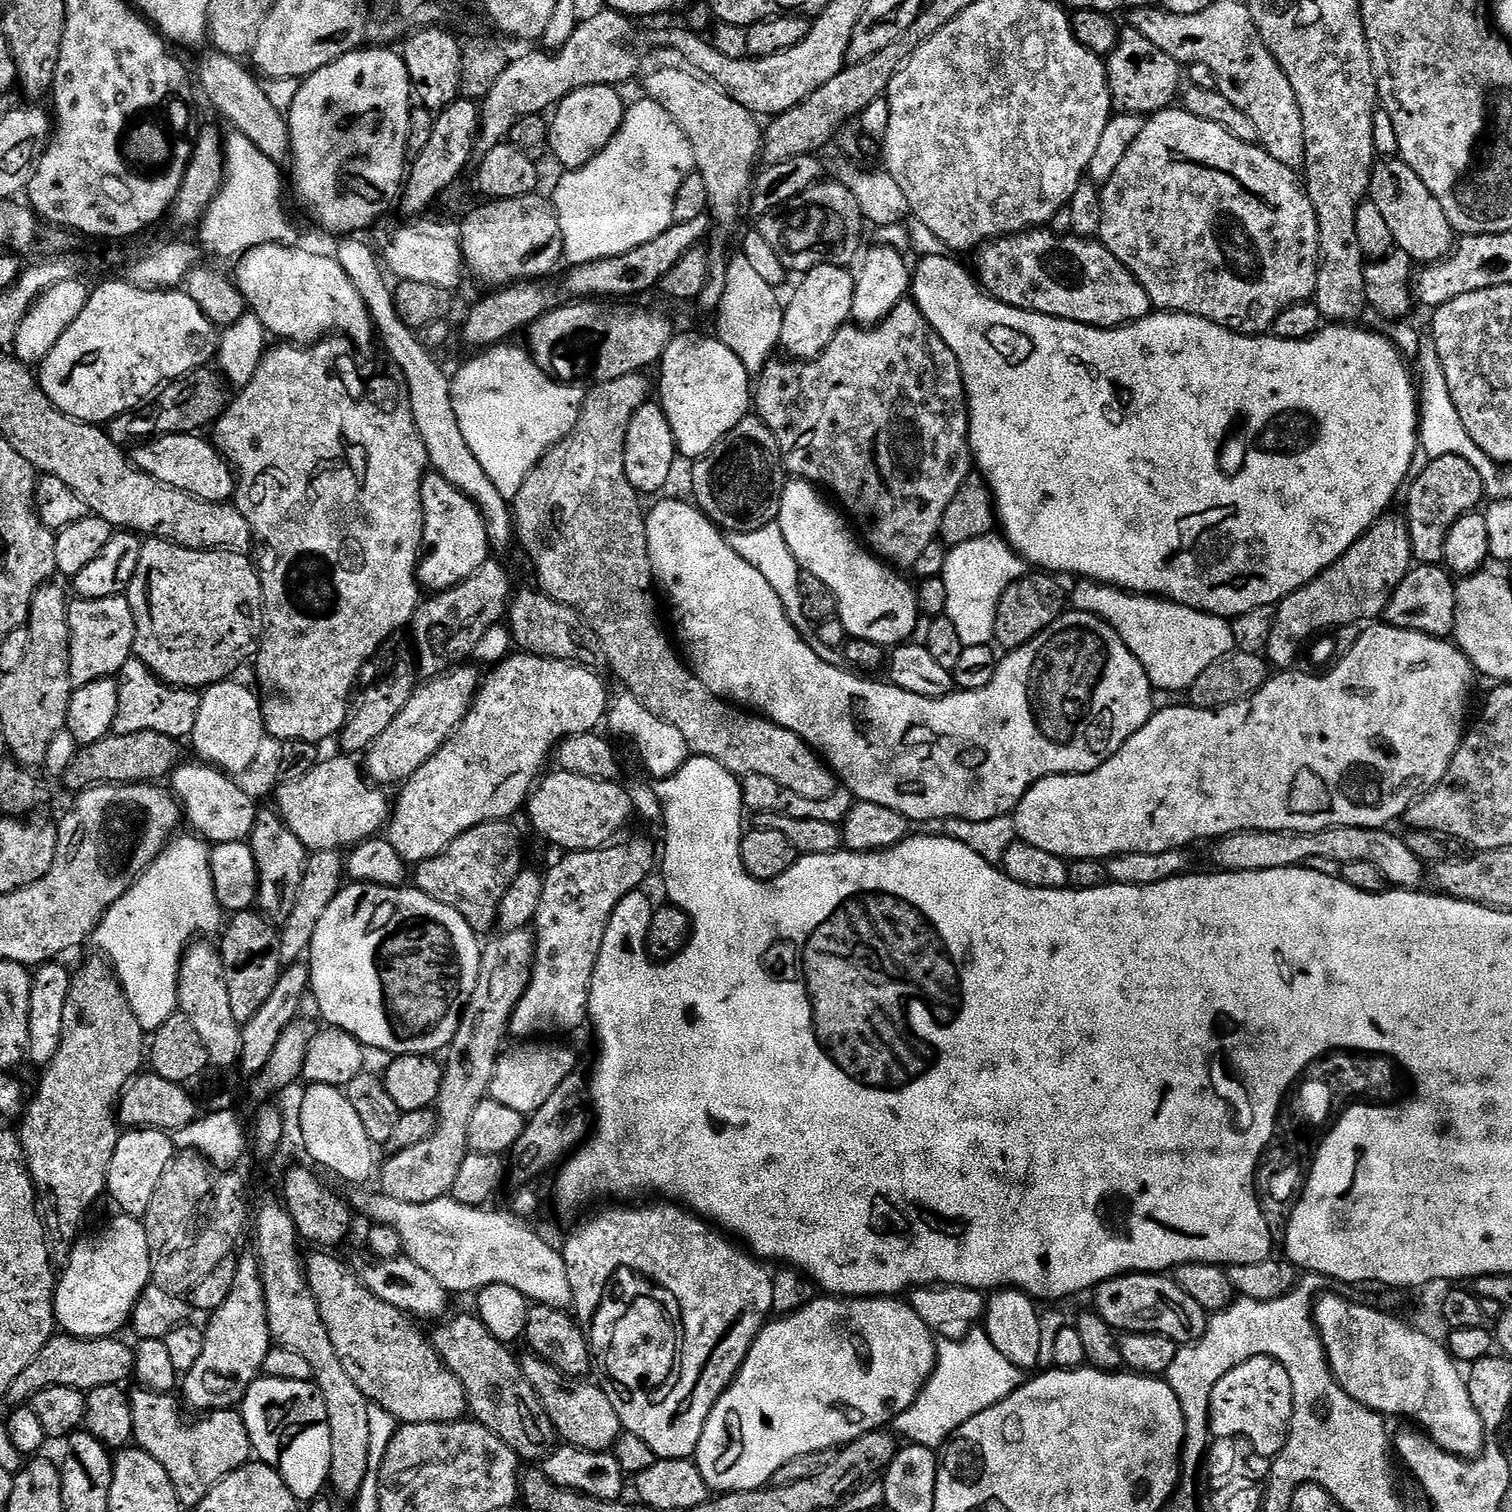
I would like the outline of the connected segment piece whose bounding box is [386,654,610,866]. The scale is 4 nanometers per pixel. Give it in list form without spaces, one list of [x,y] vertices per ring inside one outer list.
[[[512,654],[509,655],[507,660],[501,660],[499,664],[495,665],[491,669],[492,672],[489,674],[487,673],[486,679],[481,683],[479,692],[476,693],[474,697],[474,703],[472,706],[472,709],[468,711],[466,714],[466,718],[462,723],[460,723],[459,726],[456,728],[456,733],[453,734],[451,738],[448,739],[448,741],[445,742],[442,747],[438,750],[438,754],[434,754],[434,758],[430,758],[427,762],[425,762],[415,774],[410,777],[409,780],[404,781],[402,787],[399,789],[400,797],[395,797],[394,800],[394,807],[391,809],[390,812],[390,823],[387,825],[386,828],[386,839],[391,842],[391,844],[394,846],[396,850],[398,850],[400,857],[403,858],[404,863],[409,866],[415,866],[420,863],[422,863],[424,860],[429,860],[430,858],[434,858],[435,856],[440,855],[441,852],[444,852],[447,850],[447,848],[450,846],[450,842],[454,842],[454,838],[458,838],[462,834],[466,834],[466,830],[470,830],[474,826],[478,826],[479,824],[485,824],[486,822],[490,822],[491,820],[507,820],[509,818],[515,817],[515,812],[525,807],[528,802],[529,796],[532,795],[538,781],[545,775],[546,769],[544,767],[547,766],[548,760],[550,764],[550,757],[555,753],[560,741],[565,740],[567,736],[573,736],[574,734],[582,734],[583,732],[594,732],[597,731],[601,727],[602,721],[605,719],[606,713],[610,707],[610,695],[608,696],[608,688],[606,685],[604,685],[604,680],[602,677],[599,676],[599,671],[593,670],[591,667],[577,664],[571,660],[551,660],[550,658],[546,658],[545,656],[534,656],[531,654]]]

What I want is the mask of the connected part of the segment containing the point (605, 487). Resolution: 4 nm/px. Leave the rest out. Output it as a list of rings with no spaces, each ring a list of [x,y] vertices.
[[[644,374],[623,376],[610,382],[593,383],[585,391],[584,401],[580,407],[580,417],[572,433],[562,442],[555,444],[541,458],[538,466],[534,466],[534,470],[530,470],[526,482],[522,482],[522,490],[518,490],[514,501],[514,532],[518,537],[518,544],[521,544],[528,551],[528,556],[532,559],[533,566],[536,567],[536,580],[540,583],[537,584],[539,591],[543,592],[545,596],[550,597],[551,600],[557,600],[558,603],[570,606],[574,611],[580,613],[583,623],[587,624],[593,634],[600,639],[600,649],[604,651],[607,667],[612,667],[616,671],[617,678],[628,687],[625,688],[627,695],[638,698],[638,702],[642,702],[642,706],[646,706],[646,710],[650,710],[650,714],[658,714],[658,718],[662,718],[662,722],[670,722],[670,726],[677,728],[682,733],[682,738],[686,738],[686,746],[689,753],[705,756],[706,758],[714,758],[714,762],[726,766],[726,770],[733,772],[737,778],[743,778],[746,774],[762,774],[766,778],[774,778],[774,782],[779,782],[781,786],[786,786],[786,790],[794,790],[794,794],[802,794],[802,798],[814,798],[815,800],[830,798],[830,794],[834,794],[834,790],[838,786],[838,777],[828,767],[827,763],[821,759],[818,753],[805,740],[798,738],[798,734],[794,734],[790,730],[778,726],[773,720],[766,720],[759,714],[753,714],[751,711],[745,710],[727,700],[721,700],[720,697],[715,696],[710,690],[706,690],[706,686],[702,686],[699,678],[692,673],[691,668],[678,655],[669,633],[667,636],[664,633],[663,626],[660,625],[660,612],[656,609],[658,585],[653,577],[652,567],[650,566],[650,550],[646,546],[646,522],[644,521],[646,508],[645,505],[640,505],[640,500],[642,500],[641,493],[637,492],[634,486],[630,486],[630,478],[626,478],[626,466],[624,465],[626,430],[630,430],[630,418],[634,418],[634,414],[638,414],[640,407],[643,404],[649,403],[650,400],[646,377],[647,375]]]

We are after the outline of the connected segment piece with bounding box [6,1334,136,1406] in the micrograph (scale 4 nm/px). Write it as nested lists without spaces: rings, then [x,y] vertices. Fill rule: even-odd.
[[[53,1335],[38,1358],[34,1358],[34,1362],[30,1362],[30,1366],[26,1366],[18,1378],[14,1378],[6,1397],[7,1403],[10,1402],[9,1405],[12,1406],[27,1405],[36,1393],[54,1386],[78,1388],[87,1394],[98,1386],[123,1385],[124,1379],[133,1375],[135,1358],[133,1345],[123,1344],[120,1338],[99,1336],[93,1340],[84,1340],[81,1336]]]

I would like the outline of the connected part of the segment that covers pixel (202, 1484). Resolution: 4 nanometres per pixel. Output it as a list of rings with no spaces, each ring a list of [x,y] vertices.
[[[149,1390],[136,1391],[138,1392],[131,1393],[132,1417],[134,1418],[132,1434],[135,1443],[144,1451],[149,1452],[162,1465],[162,1470],[166,1470],[166,1474],[170,1474],[170,1482],[174,1482],[174,1490],[185,1509],[196,1509],[206,1498],[206,1494],[210,1494],[210,1490],[214,1490],[214,1486],[222,1482],[222,1478],[226,1478],[234,1470],[238,1470],[243,1464],[253,1459],[252,1439],[246,1430],[243,1415],[239,1411],[220,1408],[217,1412],[210,1412],[196,1418],[200,1420],[187,1420],[184,1417],[185,1409],[179,1399],[175,1400],[177,1398],[175,1395]]]

